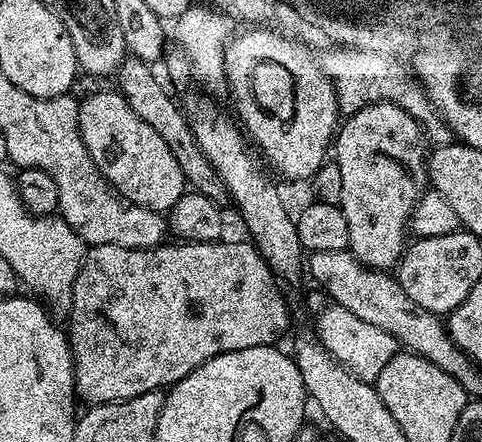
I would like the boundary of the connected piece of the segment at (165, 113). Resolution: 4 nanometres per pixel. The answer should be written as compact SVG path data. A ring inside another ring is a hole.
M127 58L115 73L115 81L117 80L118 84L116 87L131 106L131 110L135 110L135 114L139 114L139 118L143 118L143 122L147 122L147 126L151 126L155 134L159 134L159 138L167 142L167 150L175 154L175 162L179 162L179 170L183 170L186 185L192 191L211 198L211 202L224 205L229 200L229 191L225 189L225 183L221 181L219 174L195 142L195 134L193 127L189 124L186 109L182 106L180 108L173 101L172 94L157 81L157 76L153 71L154 69L144 60Z

